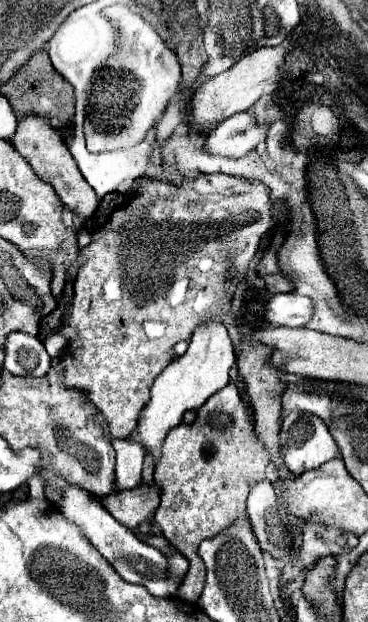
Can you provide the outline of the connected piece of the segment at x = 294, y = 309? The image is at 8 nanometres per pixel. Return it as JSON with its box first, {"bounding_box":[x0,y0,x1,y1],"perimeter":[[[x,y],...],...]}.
{"bounding_box":[266,292,314,326],"perimeter":[[[294,292],[274,294],[266,308],[266,320],[276,326],[306,326],[306,322],[314,314],[314,304],[308,296],[300,296]]]}

